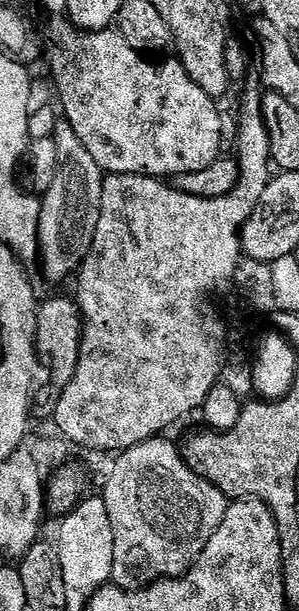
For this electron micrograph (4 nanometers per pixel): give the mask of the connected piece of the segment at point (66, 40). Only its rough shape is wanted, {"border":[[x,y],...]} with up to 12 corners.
{"border":[[54,18],[65,119],[103,173],[219,159],[223,113],[174,58]]}

